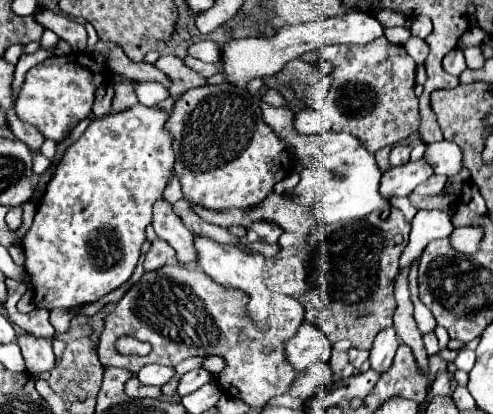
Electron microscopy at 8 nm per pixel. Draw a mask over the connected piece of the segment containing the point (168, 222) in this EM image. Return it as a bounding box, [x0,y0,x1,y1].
[152,199,196,265]

